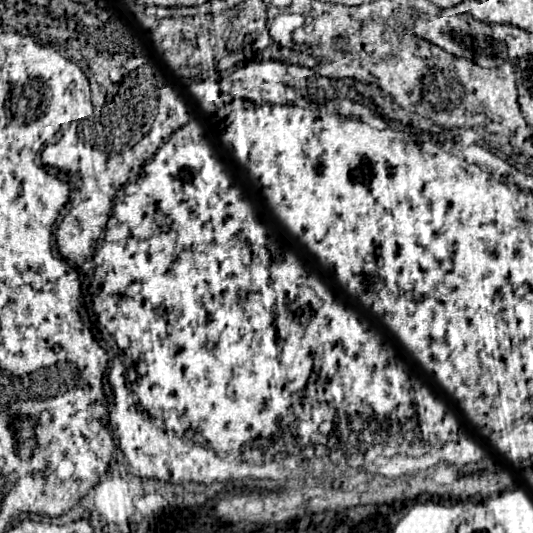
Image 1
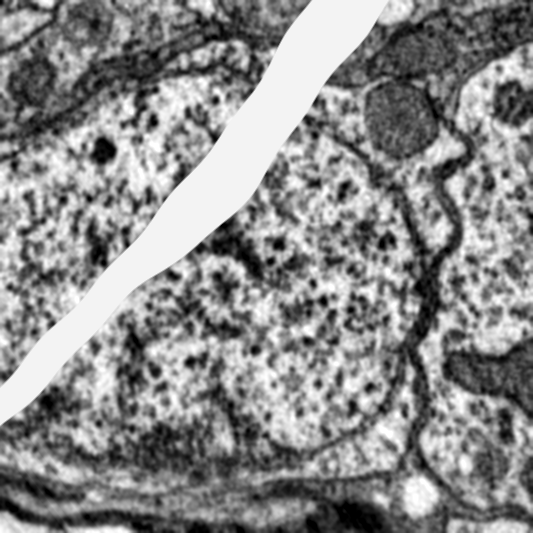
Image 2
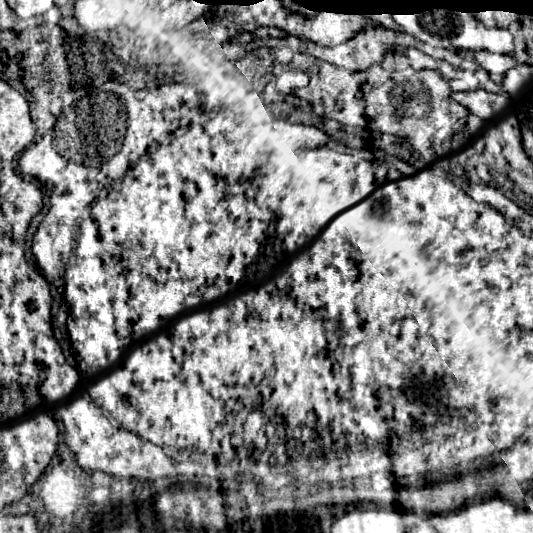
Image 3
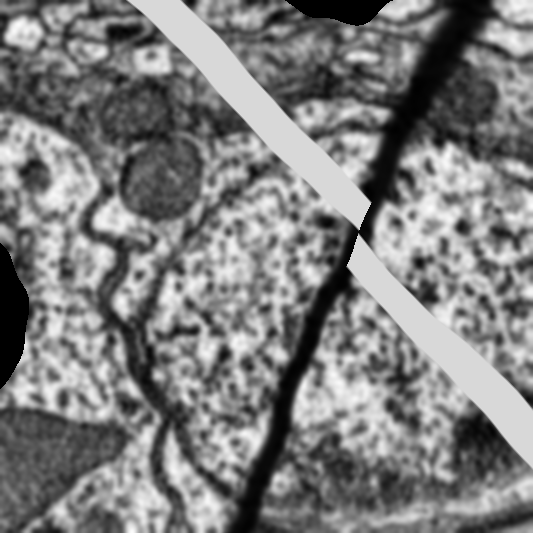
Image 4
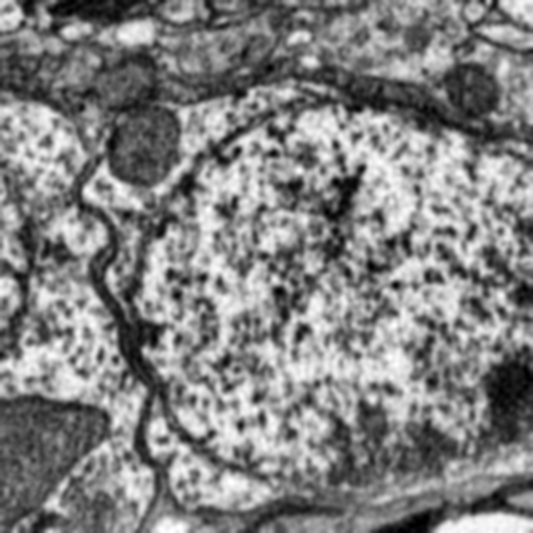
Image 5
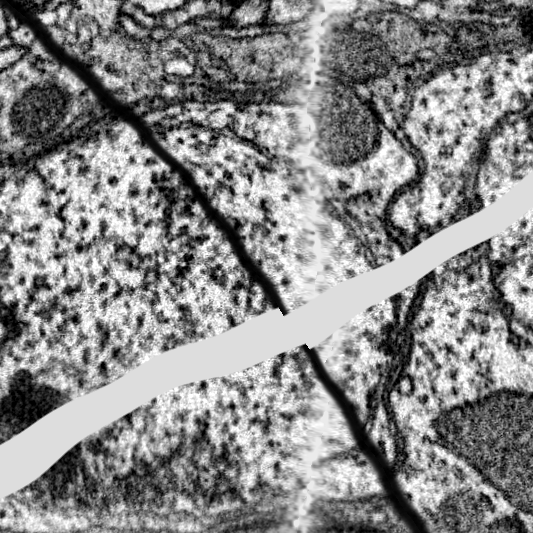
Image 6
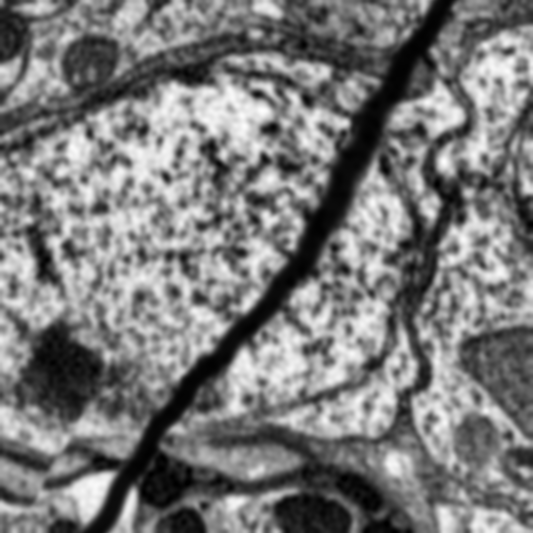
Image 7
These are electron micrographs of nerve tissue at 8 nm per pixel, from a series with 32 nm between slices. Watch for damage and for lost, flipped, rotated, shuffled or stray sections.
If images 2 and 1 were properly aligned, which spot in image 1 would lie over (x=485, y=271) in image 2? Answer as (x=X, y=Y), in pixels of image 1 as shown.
(x=26, y=286)

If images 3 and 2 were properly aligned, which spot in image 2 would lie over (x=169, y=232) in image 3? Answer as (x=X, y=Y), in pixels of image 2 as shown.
(x=328, y=215)

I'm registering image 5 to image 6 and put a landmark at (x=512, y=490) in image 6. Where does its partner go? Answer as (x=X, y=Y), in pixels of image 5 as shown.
(x=41, y=491)

